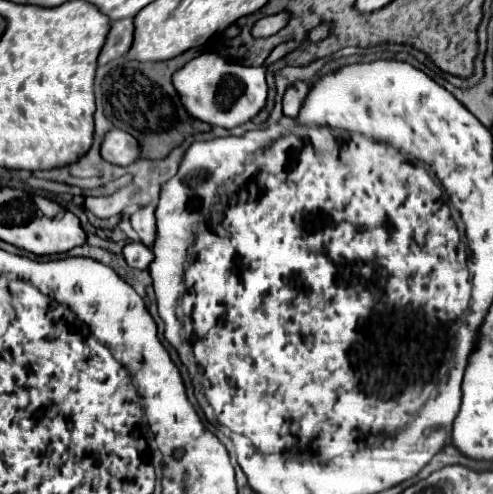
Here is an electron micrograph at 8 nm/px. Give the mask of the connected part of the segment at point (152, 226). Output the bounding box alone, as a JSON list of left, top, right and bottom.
[132,204,156,248]

